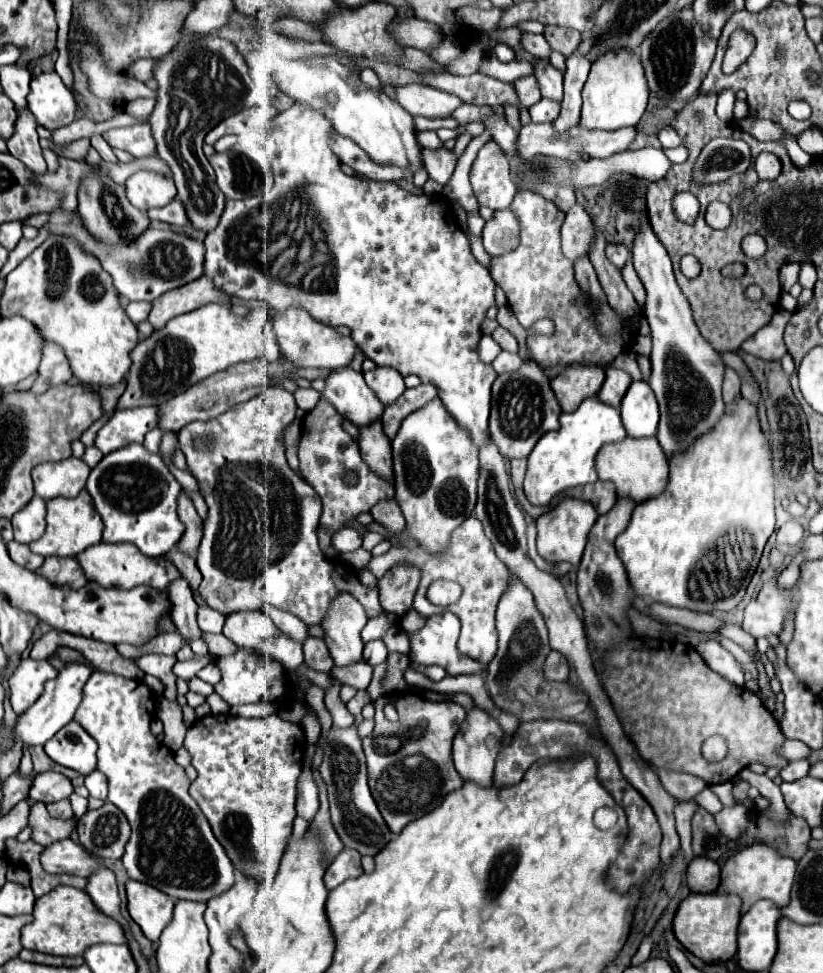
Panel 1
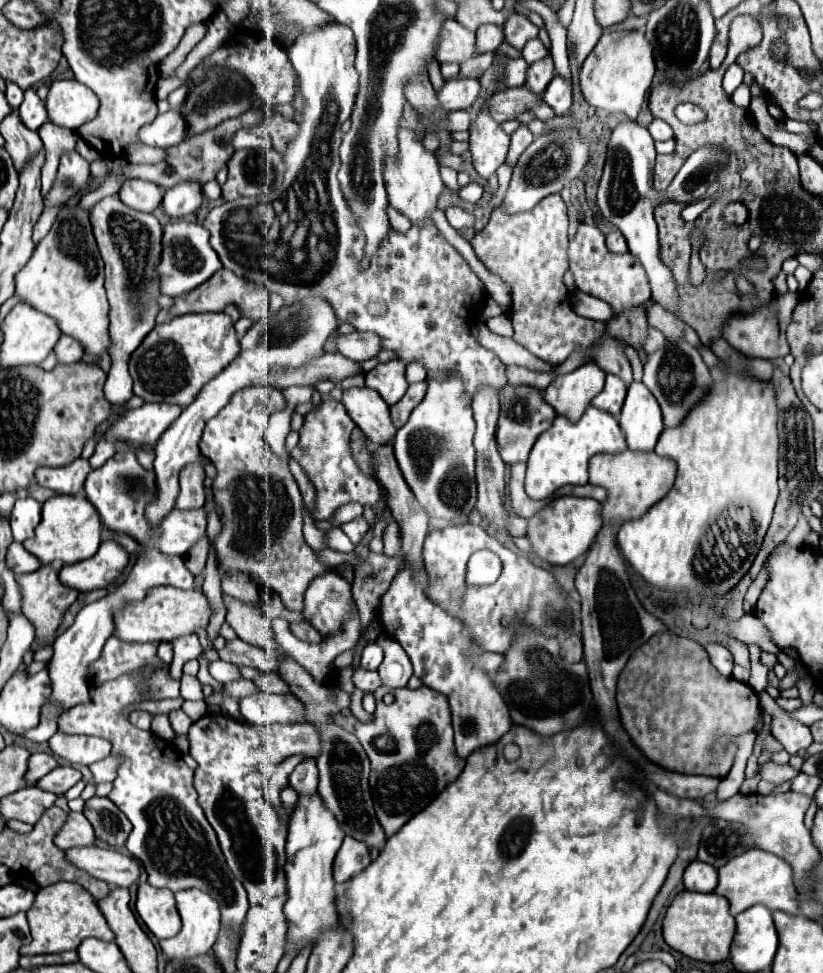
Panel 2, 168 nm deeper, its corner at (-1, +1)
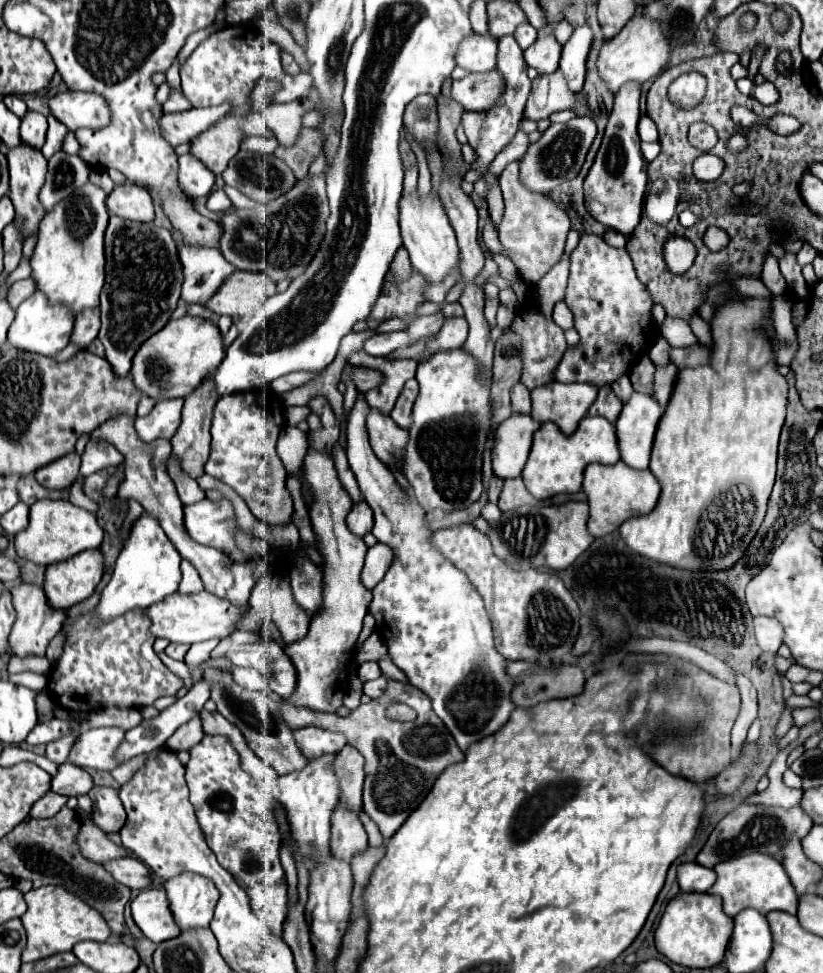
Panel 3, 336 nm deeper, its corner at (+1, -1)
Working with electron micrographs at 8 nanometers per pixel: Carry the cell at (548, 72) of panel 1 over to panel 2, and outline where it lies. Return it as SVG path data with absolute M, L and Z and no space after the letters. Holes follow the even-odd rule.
M538 37L530 39L530 43L526 43L526 47L522 47L522 57L528 61L528 63L534 63L534 61L540 61L548 55L546 47L542 45L542 41Z

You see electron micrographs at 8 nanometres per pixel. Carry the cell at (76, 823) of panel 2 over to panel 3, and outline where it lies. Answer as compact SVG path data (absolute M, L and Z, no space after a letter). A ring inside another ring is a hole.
M84 821L78 835L76 835L76 843L80 847L80 853L84 853L86 859L94 861L94 863L102 863L102 861L110 861L116 857L126 857L126 849L114 845L106 833L102 833L94 823Z

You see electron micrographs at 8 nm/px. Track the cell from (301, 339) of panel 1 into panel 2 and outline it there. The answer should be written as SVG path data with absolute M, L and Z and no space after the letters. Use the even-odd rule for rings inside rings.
M354 331L350 335L338 335L336 341L338 341L338 351L344 357L358 361L358 363L376 357L382 349L382 339L378 339L378 335L374 333Z

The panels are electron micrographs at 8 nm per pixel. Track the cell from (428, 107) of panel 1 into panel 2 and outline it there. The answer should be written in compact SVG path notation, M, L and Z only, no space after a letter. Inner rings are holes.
M452 79L446 81L438 99L446 111L468 109L480 95L480 81L478 79Z

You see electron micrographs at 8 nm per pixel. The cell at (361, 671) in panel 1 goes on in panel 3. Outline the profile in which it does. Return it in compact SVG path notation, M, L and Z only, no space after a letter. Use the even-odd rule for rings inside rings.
M382 675L382 677L374 679L374 681L366 681L364 683L364 695L368 695L370 699L380 697L380 693L386 689L386 681L388 681L386 675Z

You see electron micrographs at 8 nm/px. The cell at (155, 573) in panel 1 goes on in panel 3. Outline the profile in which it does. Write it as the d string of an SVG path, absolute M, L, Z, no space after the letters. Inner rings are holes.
M88 549L68 561L50 565L46 569L44 591L52 605L58 609L70 609L94 593L102 575L104 555L100 549Z

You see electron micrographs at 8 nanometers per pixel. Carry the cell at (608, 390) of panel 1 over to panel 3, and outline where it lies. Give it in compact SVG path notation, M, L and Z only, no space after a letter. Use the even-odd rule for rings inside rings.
M604 385L604 387L600 387L598 397L592 403L588 415L600 415L600 417L606 417L608 421L614 423L618 419L620 411L622 411L622 401L616 397L616 393L612 393L610 385Z

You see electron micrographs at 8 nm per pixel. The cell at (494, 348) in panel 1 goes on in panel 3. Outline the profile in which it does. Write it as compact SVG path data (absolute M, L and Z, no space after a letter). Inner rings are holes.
M582 235L578 247L572 251L564 301L574 313L574 327L582 341L576 349L568 349L554 369L554 379L560 383L582 381L598 387L610 385L620 373L630 371L636 357L640 357L658 335L654 325L650 329L652 297L638 281L628 249L608 247L598 235Z

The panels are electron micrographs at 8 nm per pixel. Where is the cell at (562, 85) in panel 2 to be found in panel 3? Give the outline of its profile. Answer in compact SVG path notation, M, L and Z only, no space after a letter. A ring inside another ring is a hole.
M584 25L584 27L578 27L562 47L560 71L564 73L564 79L568 81L568 87L572 93L582 91L590 43L592 43L592 31L588 25Z

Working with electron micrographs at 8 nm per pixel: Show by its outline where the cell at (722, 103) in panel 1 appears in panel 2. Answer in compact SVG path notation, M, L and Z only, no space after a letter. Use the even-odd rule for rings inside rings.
M738 63L730 65L730 67L726 69L726 73L724 73L724 91L726 91L728 95L732 95L732 91L742 83L742 77L744 77L744 69L742 69Z

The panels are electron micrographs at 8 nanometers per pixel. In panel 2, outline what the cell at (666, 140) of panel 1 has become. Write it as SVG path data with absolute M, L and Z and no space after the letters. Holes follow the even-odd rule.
M654 119L654 121L648 125L648 131L650 131L650 135L652 135L654 141L668 141L668 139L674 137L674 135L672 135L672 129L670 129L662 119Z

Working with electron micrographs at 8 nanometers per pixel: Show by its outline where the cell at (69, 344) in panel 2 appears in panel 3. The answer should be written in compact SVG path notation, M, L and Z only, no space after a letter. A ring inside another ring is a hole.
M92 309L92 313L86 313L86 317L78 317L74 321L70 343L78 345L80 349L86 349L98 337L98 329L100 329L100 311Z

